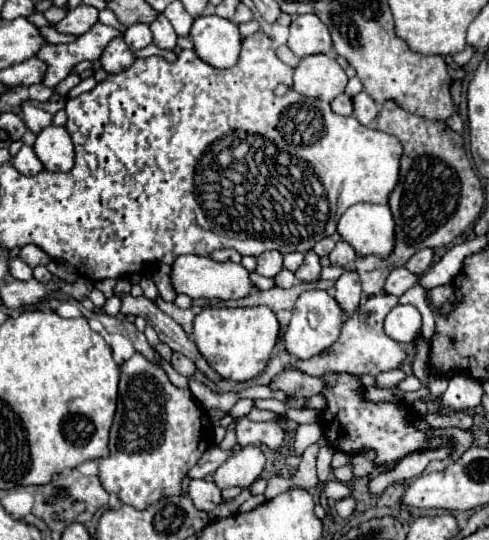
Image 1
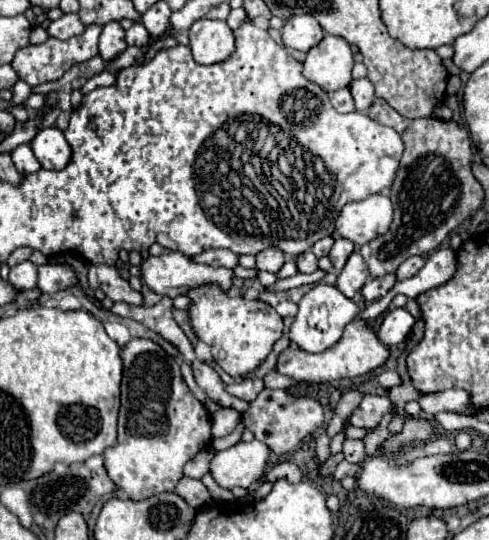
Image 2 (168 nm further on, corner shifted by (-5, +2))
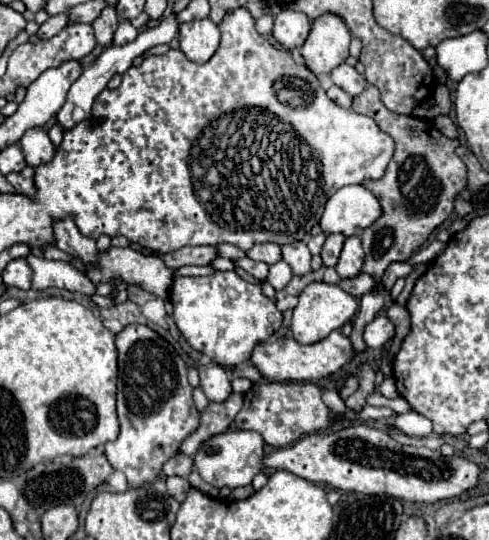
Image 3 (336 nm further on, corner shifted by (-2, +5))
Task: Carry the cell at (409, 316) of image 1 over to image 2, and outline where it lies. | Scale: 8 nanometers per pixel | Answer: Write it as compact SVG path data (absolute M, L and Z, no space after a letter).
M403 307L393 309L393 311L389 311L389 313L383 317L383 321L381 321L379 339L381 339L385 345L389 345L389 347L399 345L399 343L405 341L405 337L409 335L413 323L415 323L415 319L413 319L413 315L411 315L407 309L403 309Z

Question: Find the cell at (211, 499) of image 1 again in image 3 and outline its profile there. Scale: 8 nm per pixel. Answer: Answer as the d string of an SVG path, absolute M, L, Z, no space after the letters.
M170 476L166 478L166 492L170 496L174 496L178 502L182 502L186 498L186 492L190 490L190 484L186 478L180 478L180 476Z

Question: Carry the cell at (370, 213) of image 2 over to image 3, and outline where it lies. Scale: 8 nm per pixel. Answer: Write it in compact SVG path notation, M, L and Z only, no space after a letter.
M352 184L336 190L326 200L324 214L320 218L320 228L324 234L340 232L344 236L354 236L362 228L378 220L380 214L382 208L376 196L360 184Z

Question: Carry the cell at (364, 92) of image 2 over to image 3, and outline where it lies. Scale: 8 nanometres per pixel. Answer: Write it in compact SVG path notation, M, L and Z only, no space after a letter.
M346 62L340 64L340 66L336 66L330 76L332 76L334 84L340 86L342 90L346 90L350 96L358 96L358 94L368 86L366 78L364 78L362 74L358 74L358 72L354 70L354 66L350 66L350 64L346 64Z

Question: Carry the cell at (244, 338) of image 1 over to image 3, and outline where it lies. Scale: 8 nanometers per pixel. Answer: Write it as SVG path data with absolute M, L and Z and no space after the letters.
M234 270L176 278L170 300L174 306L174 322L186 342L194 350L214 358L220 366L232 368L246 362L254 346L270 338L282 326L282 312L276 308L276 302L262 294L260 284L242 280Z

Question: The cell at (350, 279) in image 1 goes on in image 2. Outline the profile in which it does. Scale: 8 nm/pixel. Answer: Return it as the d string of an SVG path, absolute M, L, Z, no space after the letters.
M355 251L355 253L349 257L347 265L343 267L343 271L341 271L339 279L337 279L337 287L339 287L339 291L341 291L345 297L353 299L353 295L359 293L361 287L365 285L367 277L369 277L367 265L365 265L363 257L359 255L359 251Z

